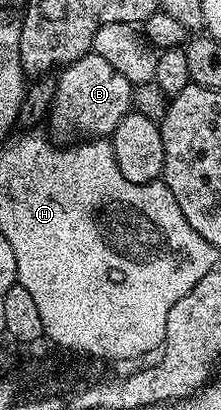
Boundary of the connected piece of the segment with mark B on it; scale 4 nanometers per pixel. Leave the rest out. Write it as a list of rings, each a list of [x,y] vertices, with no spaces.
[[[92,51],[66,66],[58,74],[57,91],[51,103],[49,114],[49,126],[51,125],[52,133],[50,133],[50,136],[59,143],[71,143],[78,137],[83,139],[107,139],[114,133],[117,123],[121,123],[121,119],[125,119],[125,115],[132,112],[132,109],[133,86],[131,81],[125,79],[125,75],[121,75],[121,71],[116,71],[108,61],[101,59],[101,55]]]

